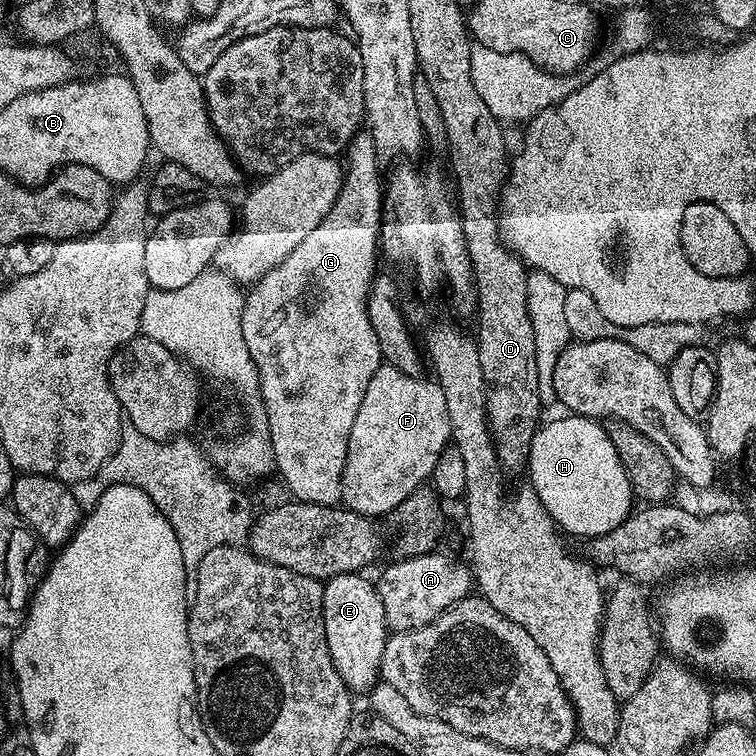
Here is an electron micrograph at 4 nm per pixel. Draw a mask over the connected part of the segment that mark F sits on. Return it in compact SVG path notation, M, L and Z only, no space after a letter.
M381 363L380 369L370 378L370 386L366 386L366 395L362 398L362 406L358 406L358 415L354 418L354 427L350 429L350 442L346 450L346 466L342 470L343 507L349 508L369 518L387 517L396 511L396 507L410 494L421 491L420 484L429 479L438 462L438 454L449 447L452 439L450 430L450 414L446 414L446 394L442 394L442 386L435 379L424 380L420 376L411 376L398 370L393 364Z

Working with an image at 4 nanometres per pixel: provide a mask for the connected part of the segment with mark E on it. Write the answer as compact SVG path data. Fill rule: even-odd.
M351 572L323 581L322 618L326 626L326 646L330 646L330 658L342 682L353 694L371 692L380 680L382 650L386 650L390 635L386 614L382 610L382 598L378 598L375 583L366 577Z

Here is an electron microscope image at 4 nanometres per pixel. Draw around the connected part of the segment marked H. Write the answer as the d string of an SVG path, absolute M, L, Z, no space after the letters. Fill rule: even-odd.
M564 414L560 424L556 420L547 424L548 421L543 425L542 430L537 430L534 434L528 455L526 476L532 479L529 480L530 486L538 494L542 506L546 506L546 510L552 515L553 522L569 537L572 535L587 538L606 534L616 527L619 521L628 519L634 508L632 484L622 466L618 450L608 436L607 427L599 419L575 414Z

